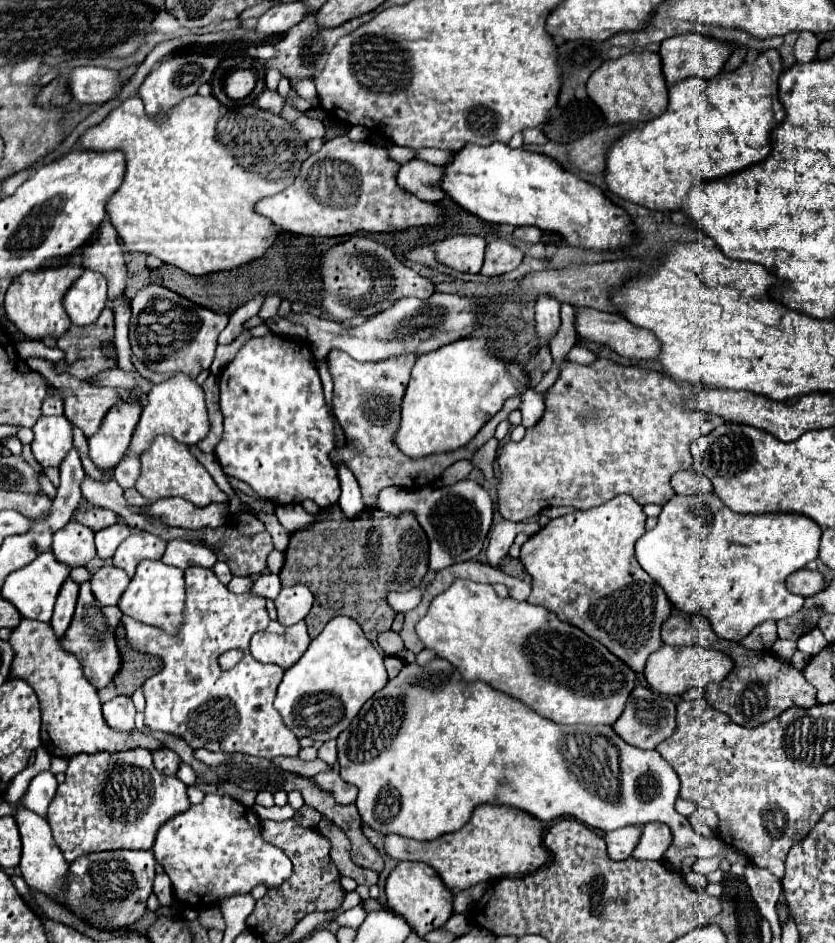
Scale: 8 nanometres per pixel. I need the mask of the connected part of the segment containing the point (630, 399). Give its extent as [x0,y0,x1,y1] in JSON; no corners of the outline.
[498,305,724,521]

